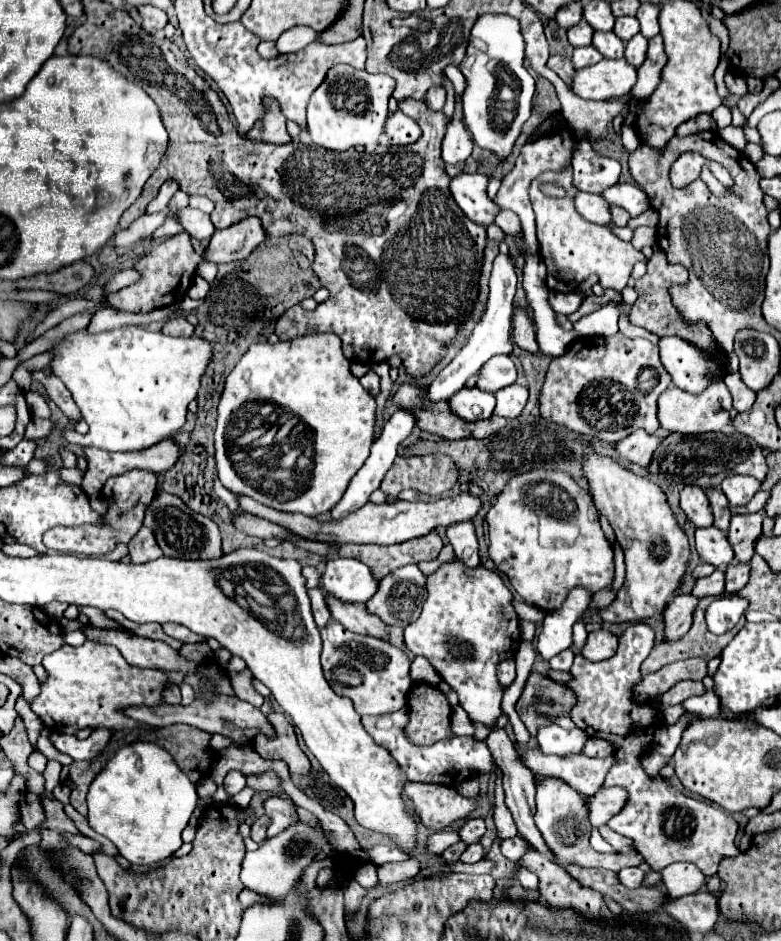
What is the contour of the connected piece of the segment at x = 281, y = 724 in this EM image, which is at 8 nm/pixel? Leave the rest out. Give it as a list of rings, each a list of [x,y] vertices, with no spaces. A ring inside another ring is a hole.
[[[272,713],[268,721],[276,729],[274,739],[266,739],[264,735],[258,735],[254,739],[254,749],[264,757],[264,759],[282,759],[288,763],[290,773],[300,773],[308,775],[312,771],[310,759],[306,753],[300,749],[294,727],[288,723],[288,719],[280,713]]]

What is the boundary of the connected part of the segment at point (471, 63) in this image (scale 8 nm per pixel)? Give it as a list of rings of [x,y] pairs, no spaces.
[[[484,13],[472,27],[470,43],[460,63],[460,71],[466,79],[466,89],[462,93],[466,129],[478,147],[490,149],[502,159],[510,155],[532,111],[534,79],[524,67],[524,47],[520,23],[514,17]]]

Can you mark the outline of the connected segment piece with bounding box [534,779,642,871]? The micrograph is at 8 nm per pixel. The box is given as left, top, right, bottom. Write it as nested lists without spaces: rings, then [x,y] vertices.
[[[546,779],[538,785],[536,789],[536,827],[542,833],[546,845],[550,847],[554,861],[558,865],[580,865],[580,867],[604,867],[610,871],[620,871],[624,867],[638,867],[642,863],[638,853],[628,853],[628,855],[606,855],[598,853],[590,847],[590,821],[588,821],[588,809],[584,805],[584,797],[572,789],[568,783],[562,779]]]

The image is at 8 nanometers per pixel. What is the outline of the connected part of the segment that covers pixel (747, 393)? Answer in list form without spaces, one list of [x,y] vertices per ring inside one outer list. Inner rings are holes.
[[[728,373],[728,375],[724,377],[724,383],[726,383],[728,391],[732,393],[734,409],[748,411],[748,407],[752,407],[752,403],[756,401],[756,393],[750,391],[750,389],[740,381],[740,375],[738,375],[738,373]]]

